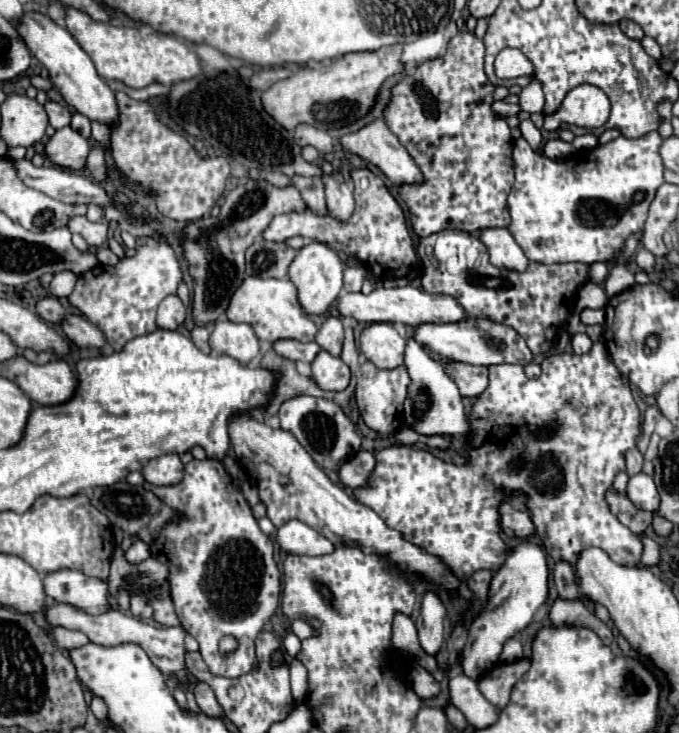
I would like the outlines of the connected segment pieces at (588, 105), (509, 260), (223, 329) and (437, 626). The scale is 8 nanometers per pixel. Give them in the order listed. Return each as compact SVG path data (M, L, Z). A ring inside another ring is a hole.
M578 85L566 93L560 107L544 117L544 129L556 131L560 123L596 129L606 123L610 115L610 101L606 93L594 85Z
M484 229L480 235L480 241L488 247L490 263L500 269L512 269L512 271L526 271L528 269L528 257L518 247L514 237L508 229Z
M218 319L210 335L210 347L216 355L230 355L240 363L250 363L258 355L260 341L250 325Z
M426 591L422 597L420 615L416 617L416 629L422 649L430 655L436 655L444 641L444 619L446 619L444 603L434 591Z

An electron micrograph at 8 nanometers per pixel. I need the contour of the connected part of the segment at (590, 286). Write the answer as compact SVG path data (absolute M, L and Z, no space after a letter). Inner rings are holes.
M588 281L584 283L580 289L578 289L578 295L576 295L576 311L582 311L586 307L592 307L592 309L600 309L606 305L606 293L602 291L602 287L598 287L596 283Z

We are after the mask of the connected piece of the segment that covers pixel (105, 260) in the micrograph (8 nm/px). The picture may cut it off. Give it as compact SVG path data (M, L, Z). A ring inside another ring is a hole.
M98 247L94 253L96 253L96 259L98 259L101 265L114 265L114 263L118 263L118 257L108 247Z

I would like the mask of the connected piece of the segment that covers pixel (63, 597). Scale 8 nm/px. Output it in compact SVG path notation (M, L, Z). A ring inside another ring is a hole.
M60 569L46 573L44 579L44 591L52 601L70 603L90 615L98 615L110 607L108 603L108 591L106 583L94 577L84 575L82 571L72 569Z

